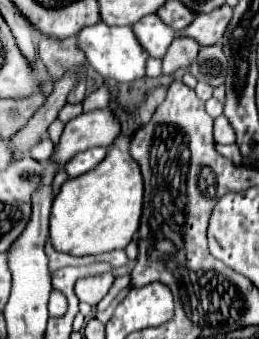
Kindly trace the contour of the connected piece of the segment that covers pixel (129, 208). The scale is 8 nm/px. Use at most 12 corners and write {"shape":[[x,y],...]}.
{"shape":[[112,146],[62,184],[52,246],[124,250],[140,226],[138,162]]}

